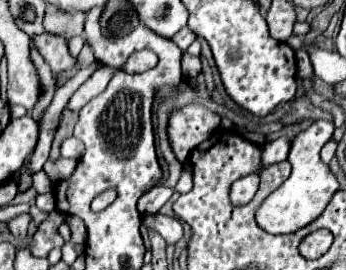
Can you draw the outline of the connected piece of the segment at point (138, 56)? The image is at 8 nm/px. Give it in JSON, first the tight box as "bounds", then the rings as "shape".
{"bounds":[121,49,157,73],"shape":[[[143,49],[143,51],[133,53],[121,69],[125,69],[127,73],[143,73],[143,71],[153,69],[155,65],[157,65],[157,55],[149,49]]]}

